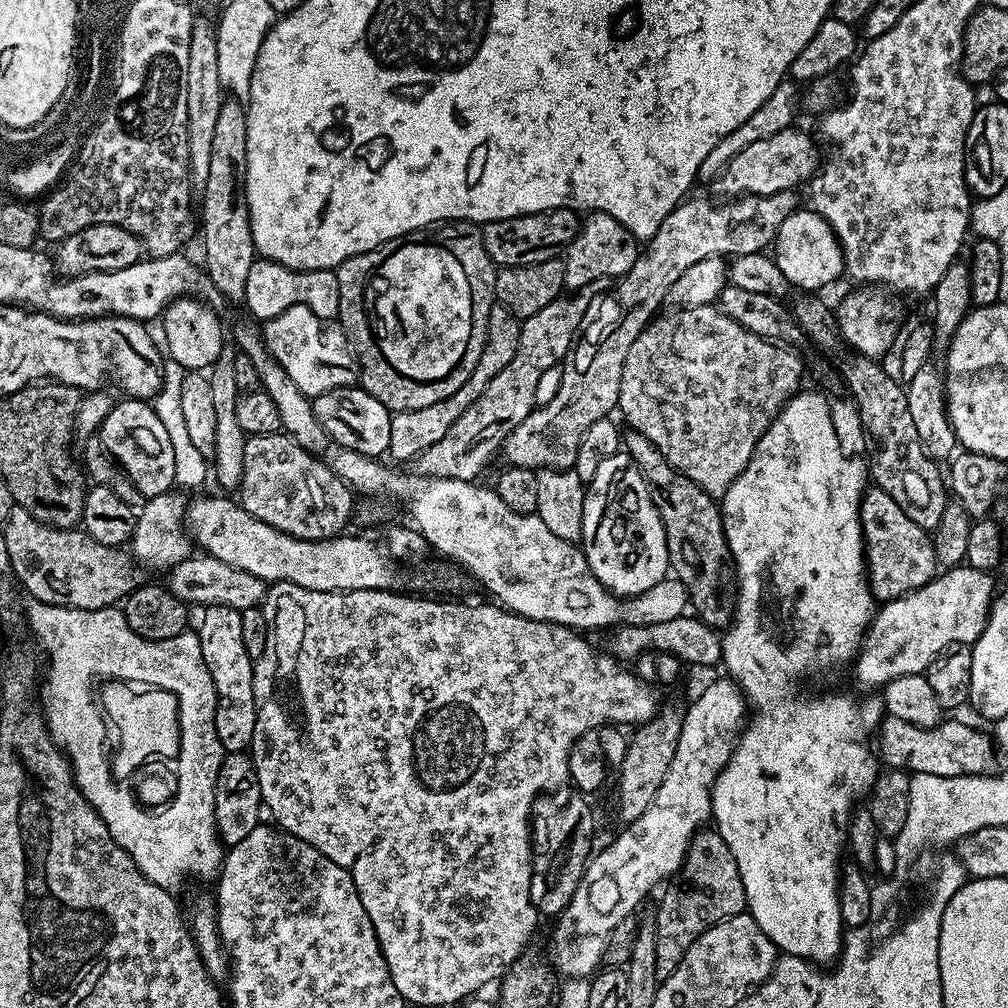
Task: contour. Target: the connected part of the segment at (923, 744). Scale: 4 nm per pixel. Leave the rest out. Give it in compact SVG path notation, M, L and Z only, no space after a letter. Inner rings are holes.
M885 715L878 725L878 756L889 769L904 770L915 774L939 776L987 776L995 773L998 748L993 737L960 720L948 720L932 728L911 725L900 718ZM908 764L908 765L907 765Z

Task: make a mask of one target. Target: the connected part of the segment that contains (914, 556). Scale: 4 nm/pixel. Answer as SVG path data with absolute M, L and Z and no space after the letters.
M872 486L865 491L862 505L862 527L866 545L866 568L870 573L873 597L882 602L897 600L900 596L918 590L936 579L938 575L936 545L929 529L918 526L918 522L912 521L906 514L906 510L902 510L902 506L898 506L898 502L894 502L894 498L890 498L890 494L886 494L881 488Z

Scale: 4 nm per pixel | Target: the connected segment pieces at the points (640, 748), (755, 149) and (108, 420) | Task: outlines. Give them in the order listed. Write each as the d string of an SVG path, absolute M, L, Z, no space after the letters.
M668 704L657 707L656 712L635 729L627 737L625 758L618 766L620 772L616 776L616 816L621 825L627 826L637 820L654 802L654 794L658 794L658 786L662 786L662 778L666 778L666 769L674 759L674 750L678 746L678 734L682 734L685 705Z
M793 126L778 134L770 134L770 138L762 138L762 142L750 142L742 154L734 154L719 176L711 181L710 188L720 195L717 197L739 198L791 192L799 189L799 184L807 185L821 167L822 152L820 156L819 146L798 128Z
M124 398L121 401L121 404L120 401L113 403L112 409L100 424L98 435L106 450L110 450L110 454L145 498L173 491L176 484L174 446L170 446L170 434L166 434L162 418L158 418L155 407L147 400Z

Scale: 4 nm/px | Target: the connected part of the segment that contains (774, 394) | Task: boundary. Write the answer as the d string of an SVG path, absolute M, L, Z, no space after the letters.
M706 304L697 308L682 308L669 312L669 316L657 315L642 330L642 334L638 334L638 338L634 338L634 346L630 346L630 354L626 354L626 366L622 366L618 412L624 415L624 420L628 423L627 427L631 431L641 432L646 438L650 438L650 442L654 442L654 446L666 458L666 462L670 462L686 478L690 478L698 487L706 490L706 494L720 498L734 482L734 478L738 478L738 474L742 474L742 470L750 462L762 434L770 427L772 420L780 413L785 402L801 391L800 379L803 378L804 372L806 376L806 364L800 361L800 356L796 353L799 351L779 342L766 340L763 336L738 326L738 322L734 322L734 318L730 318L720 311L719 307Z

